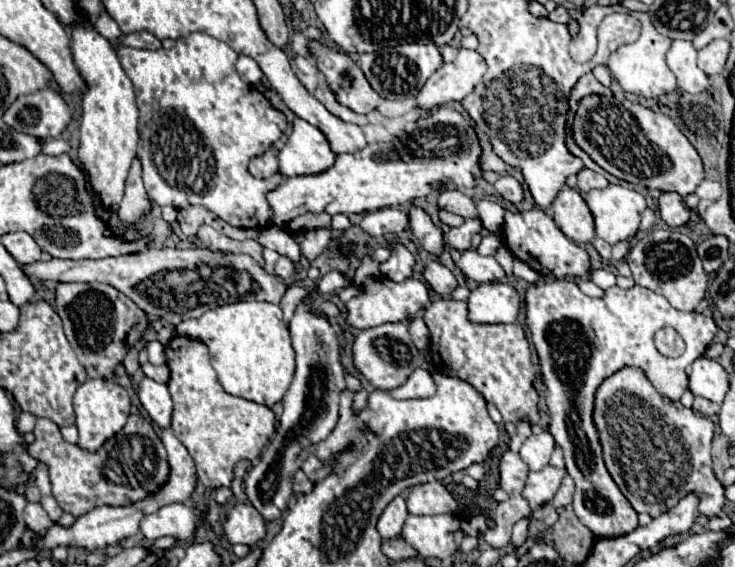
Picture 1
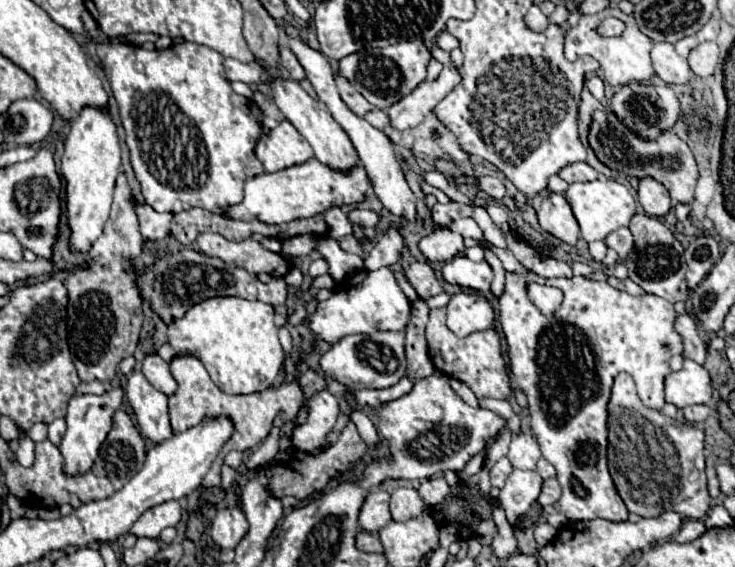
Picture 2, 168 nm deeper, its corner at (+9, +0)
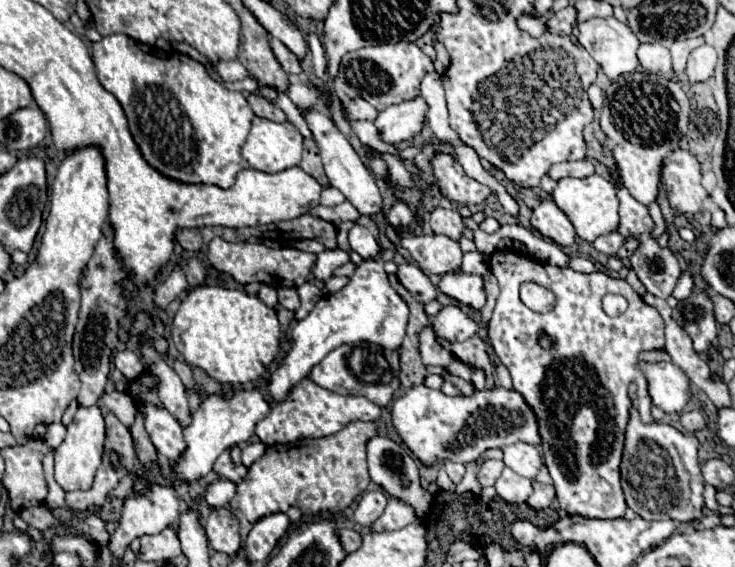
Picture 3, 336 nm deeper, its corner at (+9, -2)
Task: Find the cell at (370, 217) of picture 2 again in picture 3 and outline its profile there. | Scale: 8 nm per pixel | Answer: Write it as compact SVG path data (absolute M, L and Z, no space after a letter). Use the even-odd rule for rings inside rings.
M346 200L346 202L342 202L342 204L338 204L338 206L322 206L322 204L318 204L316 208L312 208L312 212L308 212L308 214L312 214L312 216L316 216L316 218L322 218L322 220L326 220L326 222L332 222L332 224L340 224L340 222L346 222L346 220L352 220L352 222L356 222L358 218L360 218L360 214L358 214L358 210Z

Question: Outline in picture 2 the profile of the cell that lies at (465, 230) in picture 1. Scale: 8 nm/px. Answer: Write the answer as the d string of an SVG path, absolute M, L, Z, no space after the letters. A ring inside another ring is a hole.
M436 228L430 236L422 238L420 250L432 262L446 262L458 254L464 254L464 242L460 234L446 228Z

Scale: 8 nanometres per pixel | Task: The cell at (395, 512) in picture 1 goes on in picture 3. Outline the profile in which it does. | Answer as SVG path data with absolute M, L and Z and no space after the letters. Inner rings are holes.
M380 490L376 492L364 492L360 502L358 502L358 508L354 510L354 518L360 526L370 526L386 508L386 502L388 502L388 496Z

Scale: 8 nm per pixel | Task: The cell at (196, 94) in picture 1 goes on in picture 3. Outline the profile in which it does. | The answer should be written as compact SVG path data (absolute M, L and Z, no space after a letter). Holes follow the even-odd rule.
M110 34L100 42L94 42L92 60L100 84L122 104L130 132L146 162L164 176L188 184L216 184L220 188L230 188L236 174L250 168L250 164L240 156L240 150L250 132L254 112L240 92L228 90L218 80L212 80L200 62L176 50L158 54L154 46L142 44L126 34Z

